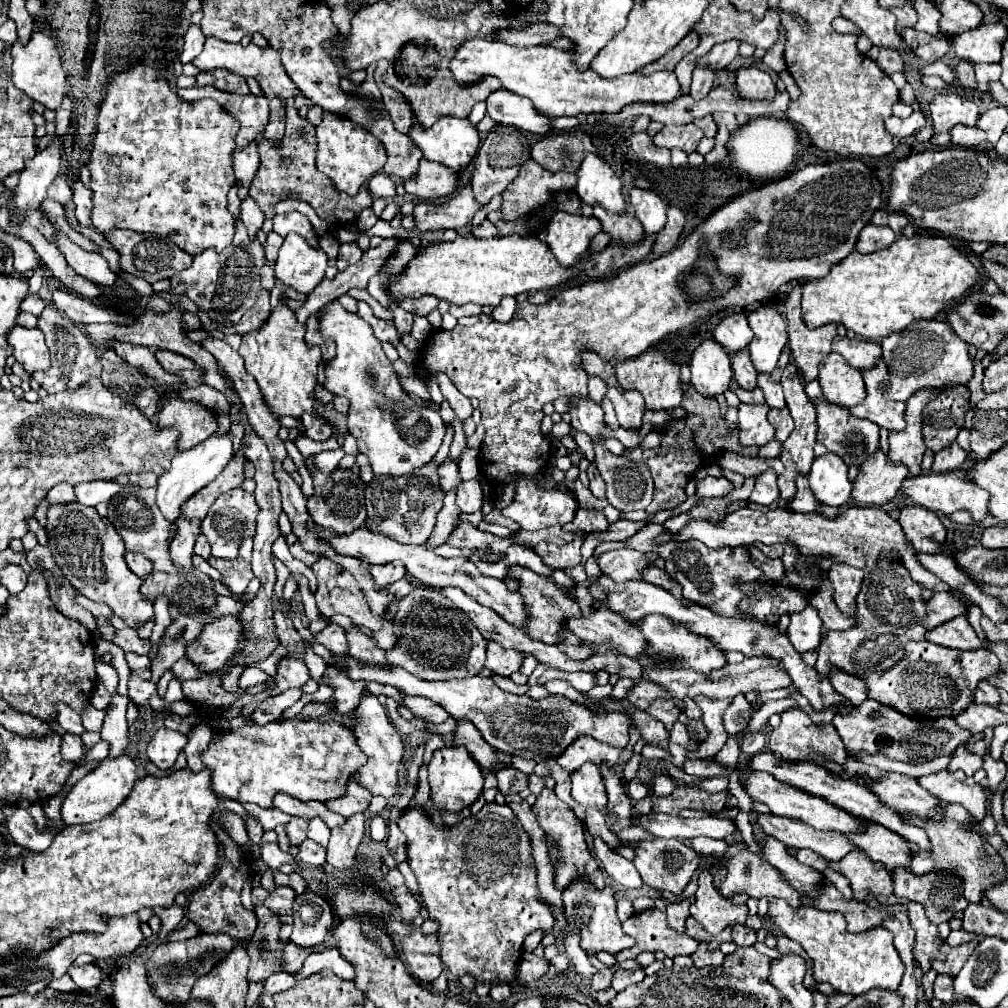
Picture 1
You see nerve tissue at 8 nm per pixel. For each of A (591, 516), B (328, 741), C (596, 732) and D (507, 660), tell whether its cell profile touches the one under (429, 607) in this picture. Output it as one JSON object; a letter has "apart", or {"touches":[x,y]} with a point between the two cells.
{"A":"apart","B":"apart","C":{"touches":[430,680]},"D":{"touches":[485,654]}}

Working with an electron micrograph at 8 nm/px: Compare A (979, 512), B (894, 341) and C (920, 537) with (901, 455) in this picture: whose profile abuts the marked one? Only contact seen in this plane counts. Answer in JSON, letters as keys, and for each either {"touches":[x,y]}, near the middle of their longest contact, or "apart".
{"A":{"touches":[915,475]},"B":{"touches":[918,391]},"C":"apart"}

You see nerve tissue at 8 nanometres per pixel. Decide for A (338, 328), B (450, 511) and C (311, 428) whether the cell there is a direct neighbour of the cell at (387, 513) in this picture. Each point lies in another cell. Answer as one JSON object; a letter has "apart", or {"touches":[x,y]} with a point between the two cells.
{"A":{"touches":[404,474]},"B":{"touches":[436,517]},"C":"apart"}

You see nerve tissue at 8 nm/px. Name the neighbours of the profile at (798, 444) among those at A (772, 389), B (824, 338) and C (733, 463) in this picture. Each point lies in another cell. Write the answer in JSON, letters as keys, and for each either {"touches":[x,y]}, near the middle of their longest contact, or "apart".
{"A":{"touches":[783,393]},"B":{"touches":[799,371]},"C":{"touches":[782,465]}}

